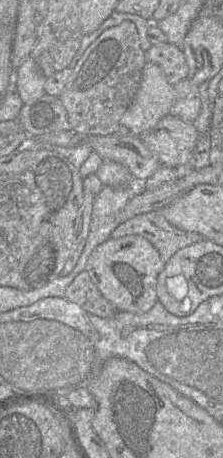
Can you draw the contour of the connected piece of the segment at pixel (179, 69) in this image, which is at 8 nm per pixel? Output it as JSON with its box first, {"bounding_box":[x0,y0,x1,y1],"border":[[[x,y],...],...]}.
{"bounding_box":[147,43,188,88],"border":[[[170,43],[152,46],[147,51],[148,63],[155,64],[163,71],[168,84],[173,88],[188,78],[188,65],[180,47]]]}

